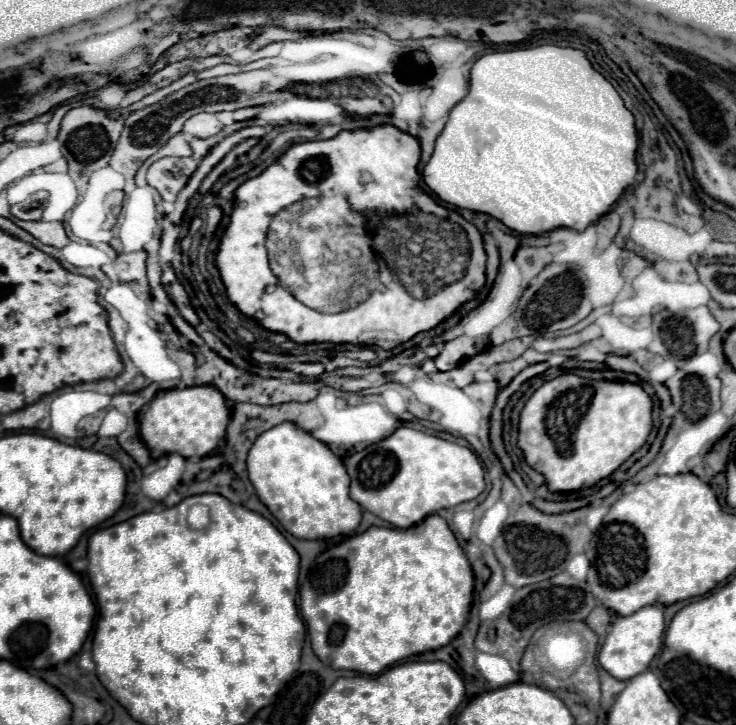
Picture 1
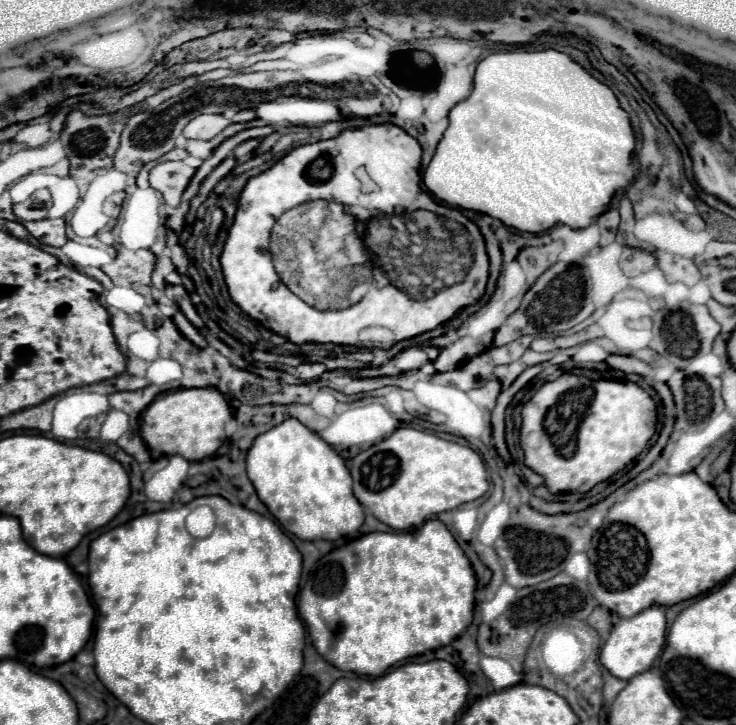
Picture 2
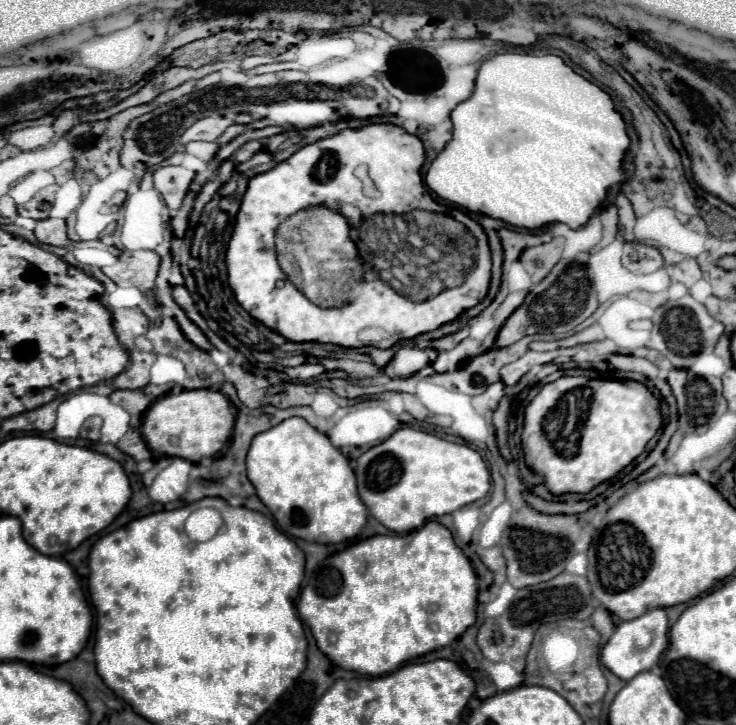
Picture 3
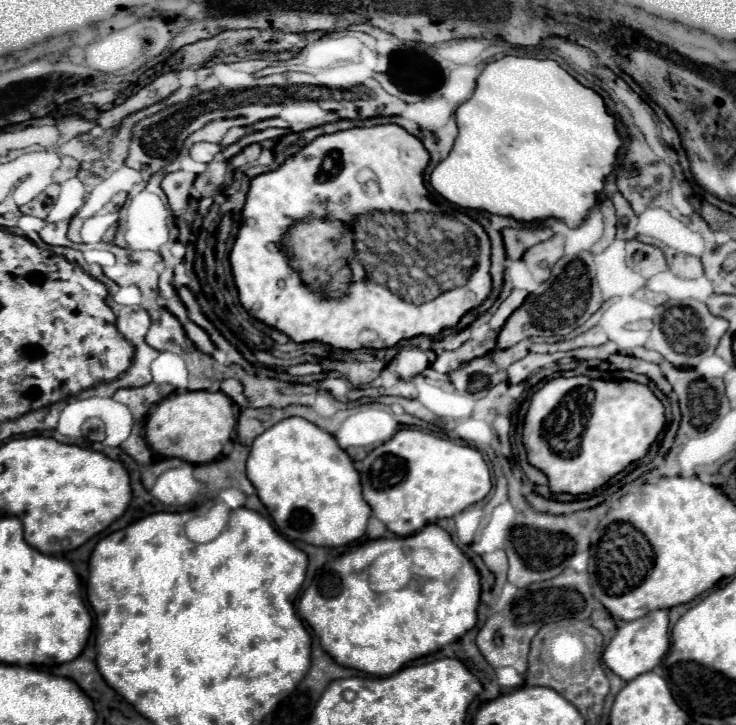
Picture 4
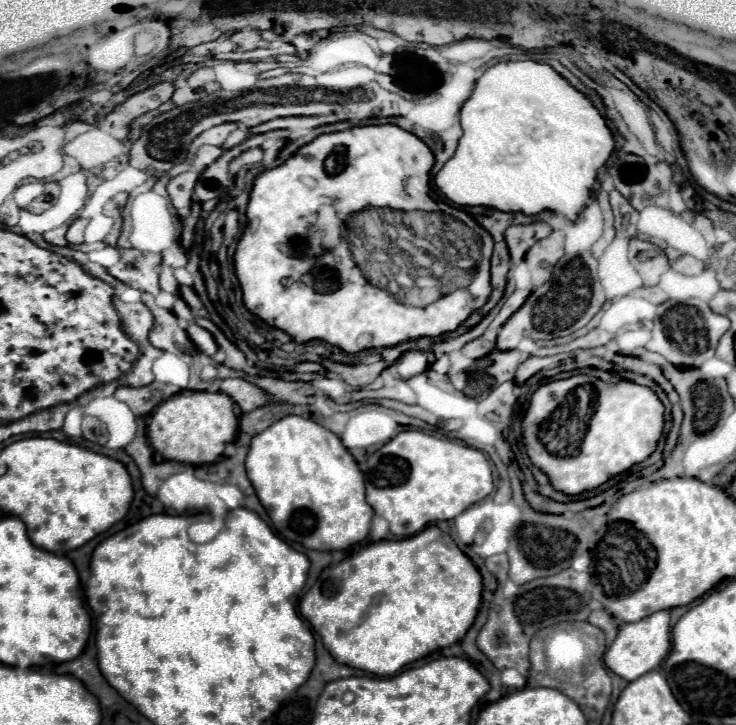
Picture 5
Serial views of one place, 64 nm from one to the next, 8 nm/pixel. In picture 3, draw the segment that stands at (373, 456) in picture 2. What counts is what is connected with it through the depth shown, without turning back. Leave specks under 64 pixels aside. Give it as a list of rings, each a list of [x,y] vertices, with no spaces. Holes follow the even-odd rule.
[[[410,426],[396,430],[388,440],[372,446],[352,462],[352,468],[358,494],[370,516],[398,534],[422,528],[432,518],[484,498],[490,490],[490,472],[476,450]]]

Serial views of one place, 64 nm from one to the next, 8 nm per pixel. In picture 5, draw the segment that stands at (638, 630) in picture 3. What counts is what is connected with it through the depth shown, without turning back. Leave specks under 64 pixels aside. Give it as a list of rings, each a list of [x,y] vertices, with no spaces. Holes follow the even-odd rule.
[[[660,610],[638,622],[624,624],[620,628],[616,640],[604,654],[604,662],[614,674],[632,682],[632,680],[640,678],[642,674],[656,670],[660,666],[660,662],[664,660],[664,656],[668,654],[668,650],[670,650],[670,616],[666,610]]]

